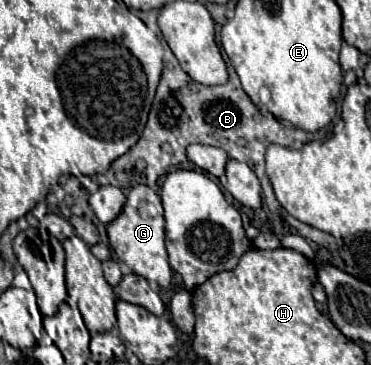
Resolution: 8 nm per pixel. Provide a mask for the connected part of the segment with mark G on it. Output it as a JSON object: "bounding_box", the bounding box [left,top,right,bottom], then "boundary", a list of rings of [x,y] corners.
{"bounding_box":[107,185,171,287],"boundary":[[[147,185],[131,187],[131,191],[127,193],[125,207],[121,215],[109,223],[107,235],[111,249],[117,253],[119,261],[123,261],[133,273],[157,283],[159,287],[169,287],[171,267],[165,251],[165,219],[161,199],[153,189],[149,189]]]}

